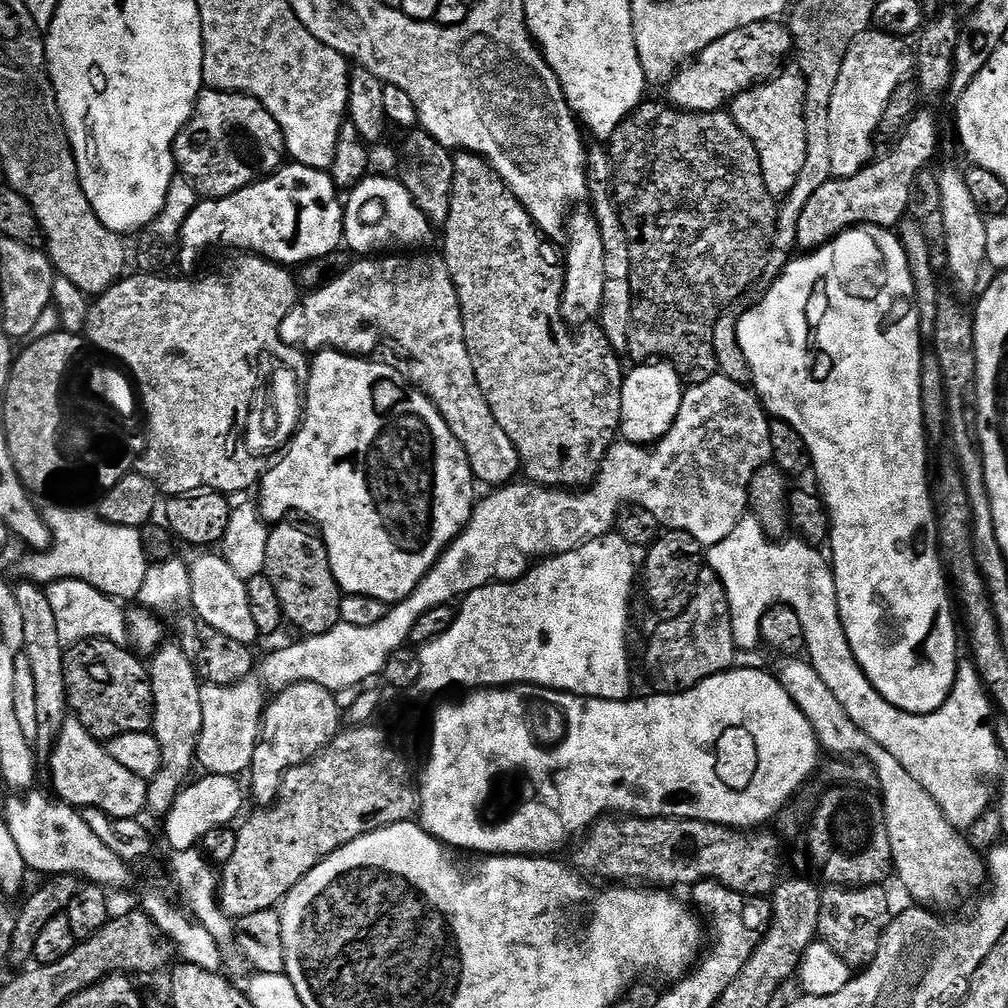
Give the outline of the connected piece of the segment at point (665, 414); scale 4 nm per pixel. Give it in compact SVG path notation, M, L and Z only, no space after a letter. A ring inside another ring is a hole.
M640 362L624 377L620 432L632 442L655 442L674 426L684 401L686 380L672 362Z

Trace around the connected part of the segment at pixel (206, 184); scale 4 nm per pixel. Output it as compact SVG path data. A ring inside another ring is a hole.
M205 89L200 95L196 111L177 138L174 146L181 173L198 185L205 199L228 197L240 189L248 188L261 176L272 175L285 163L287 144L280 124L259 100L239 92L220 92Z

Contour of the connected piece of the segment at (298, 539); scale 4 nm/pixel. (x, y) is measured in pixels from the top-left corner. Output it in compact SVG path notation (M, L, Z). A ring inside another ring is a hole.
M279 524L271 529L268 538L266 574L276 586L283 619L297 624L301 633L317 636L341 623L342 589L336 580L334 561L315 531L307 532L300 524Z

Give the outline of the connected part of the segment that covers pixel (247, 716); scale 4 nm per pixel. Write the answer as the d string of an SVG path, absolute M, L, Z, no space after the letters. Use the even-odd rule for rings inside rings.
M249 678L239 684L212 686L204 697L204 729L200 732L195 755L209 776L230 775L243 777L252 766L256 744L260 741L262 703L260 704L259 679Z

